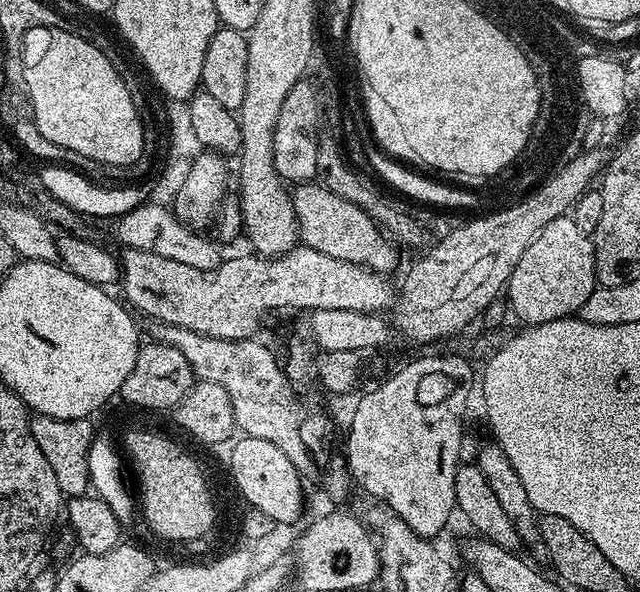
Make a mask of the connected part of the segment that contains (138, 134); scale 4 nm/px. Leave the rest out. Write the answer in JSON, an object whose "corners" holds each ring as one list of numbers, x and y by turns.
{"corners":[[55,26,33,27,23,39,24,79,27,84,26,96,32,103,37,128,49,143,77,151,97,159,97,163,110,165,132,165,145,156,143,149,143,121,139,109,131,98,131,89,123,82,115,65,94,45,83,37,71,33,70,28,58,29]]}

